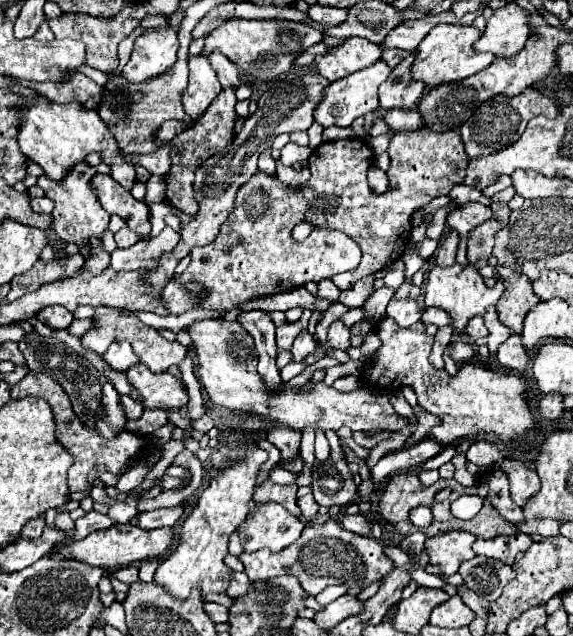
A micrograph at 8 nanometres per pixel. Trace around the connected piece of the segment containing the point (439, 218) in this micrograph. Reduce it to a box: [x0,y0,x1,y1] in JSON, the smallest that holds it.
[426,203,457,241]

